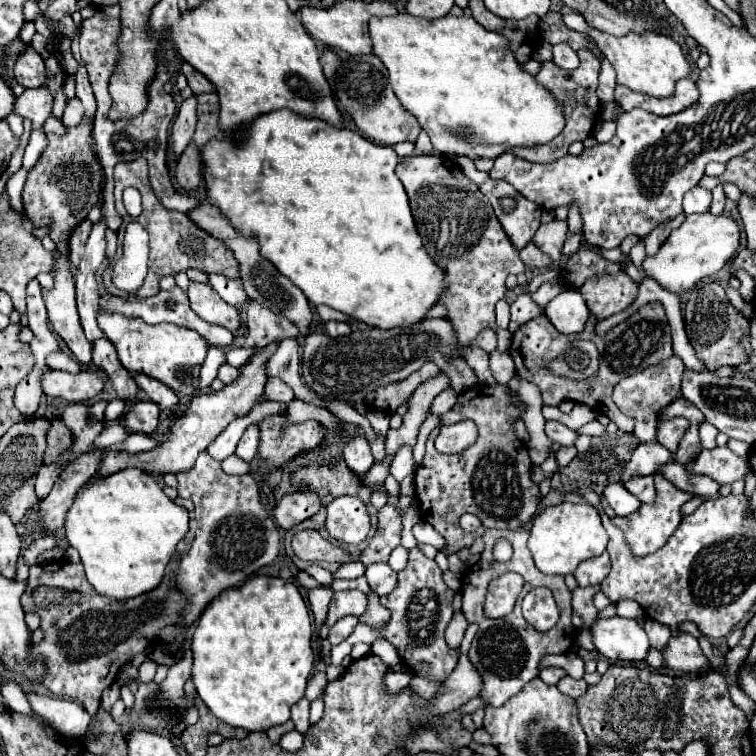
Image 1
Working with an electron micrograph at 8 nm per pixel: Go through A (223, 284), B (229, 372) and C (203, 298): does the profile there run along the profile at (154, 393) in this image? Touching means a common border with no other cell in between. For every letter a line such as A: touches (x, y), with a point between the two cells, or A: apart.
A: apart
B: apart
C: apart

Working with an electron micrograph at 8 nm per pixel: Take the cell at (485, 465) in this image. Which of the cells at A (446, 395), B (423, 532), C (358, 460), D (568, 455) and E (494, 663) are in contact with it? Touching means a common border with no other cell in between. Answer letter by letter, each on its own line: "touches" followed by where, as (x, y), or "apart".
A: touches (452, 407)
B: touches (437, 531)
C: apart
D: apart
E: touches (505, 528)

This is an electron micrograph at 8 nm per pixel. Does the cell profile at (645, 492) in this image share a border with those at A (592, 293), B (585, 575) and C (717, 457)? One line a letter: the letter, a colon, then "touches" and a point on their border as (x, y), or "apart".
A: apart
B: apart
C: apart

